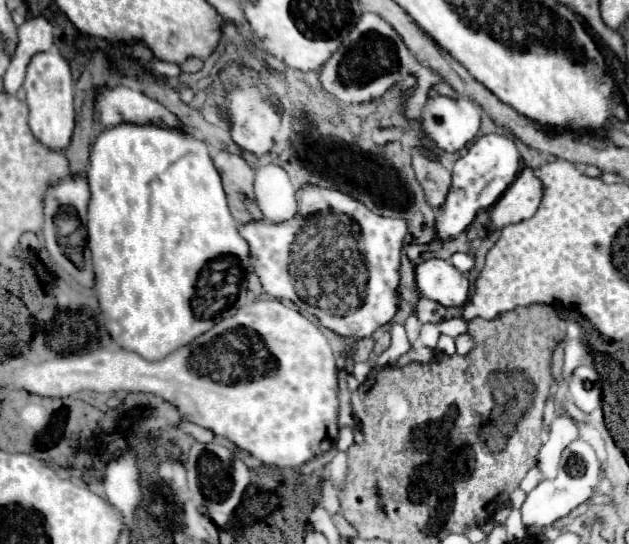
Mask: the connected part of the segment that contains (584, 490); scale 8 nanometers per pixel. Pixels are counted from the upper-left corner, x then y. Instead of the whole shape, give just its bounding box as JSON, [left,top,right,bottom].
[523,440,599,526]

